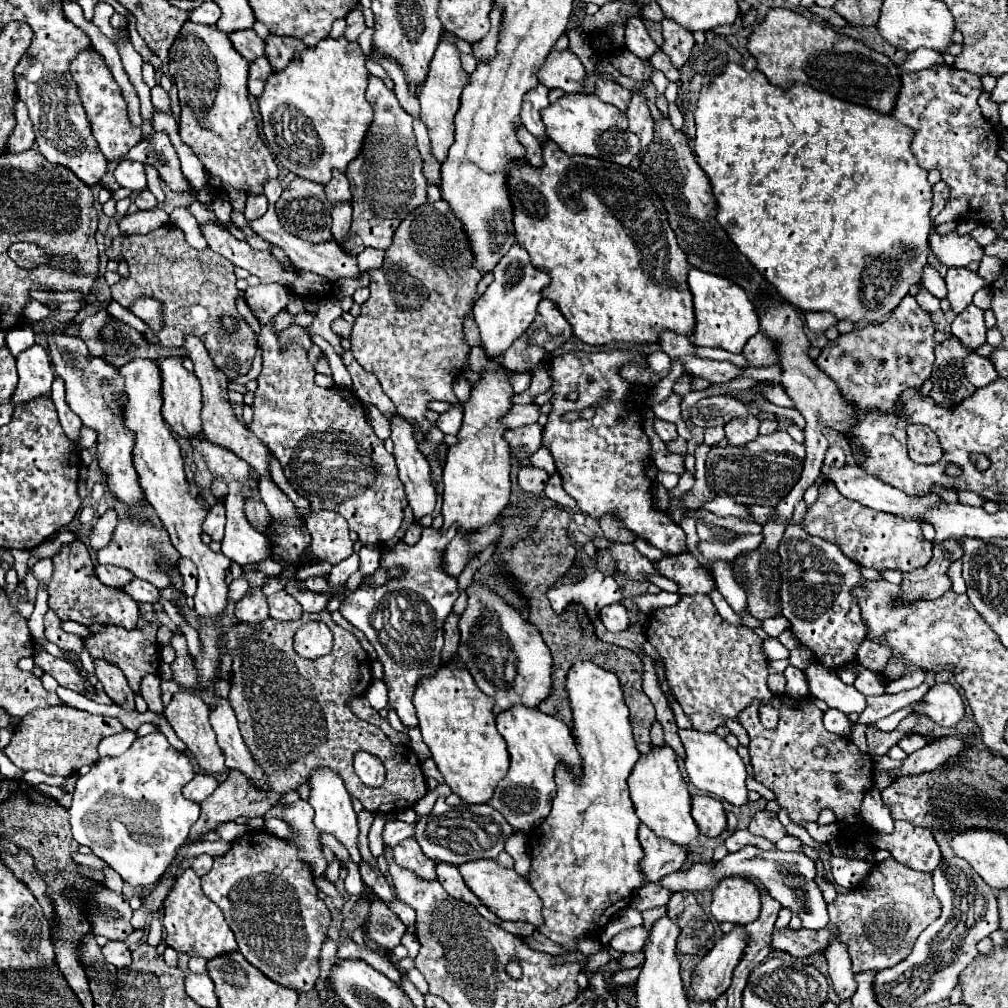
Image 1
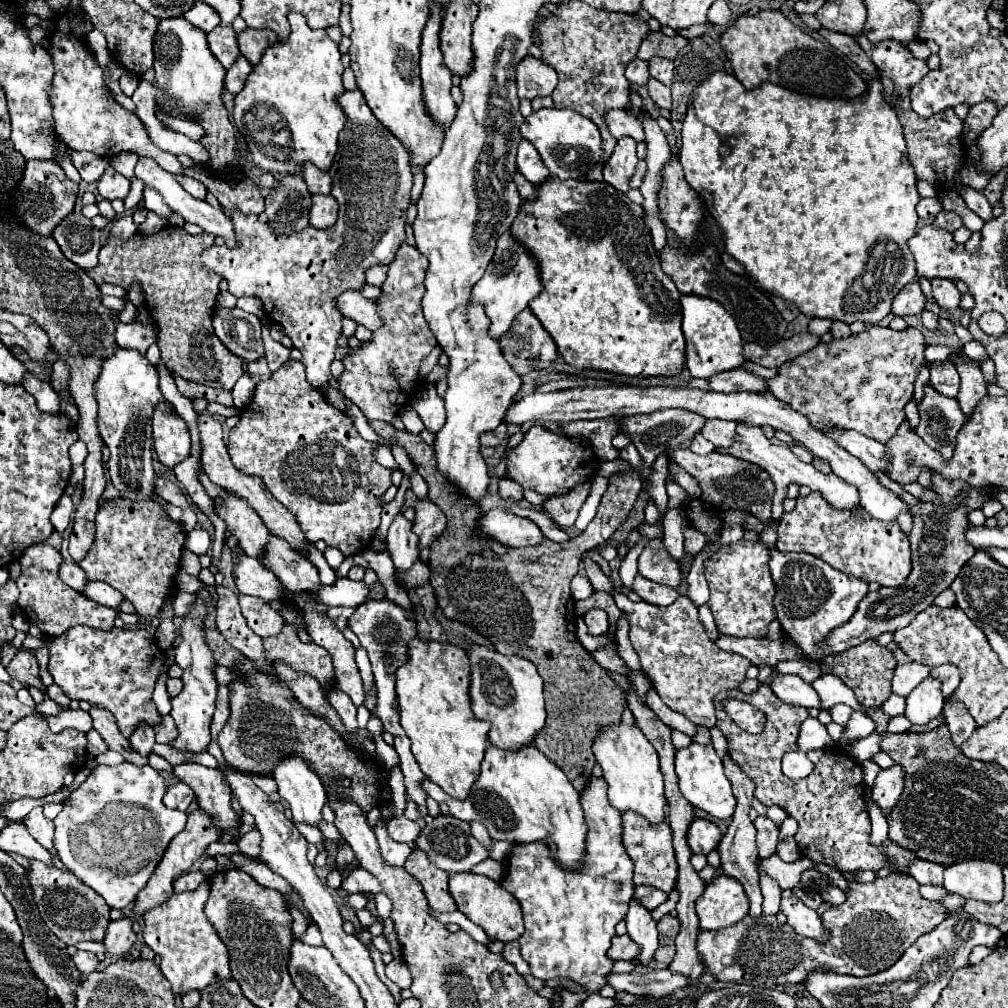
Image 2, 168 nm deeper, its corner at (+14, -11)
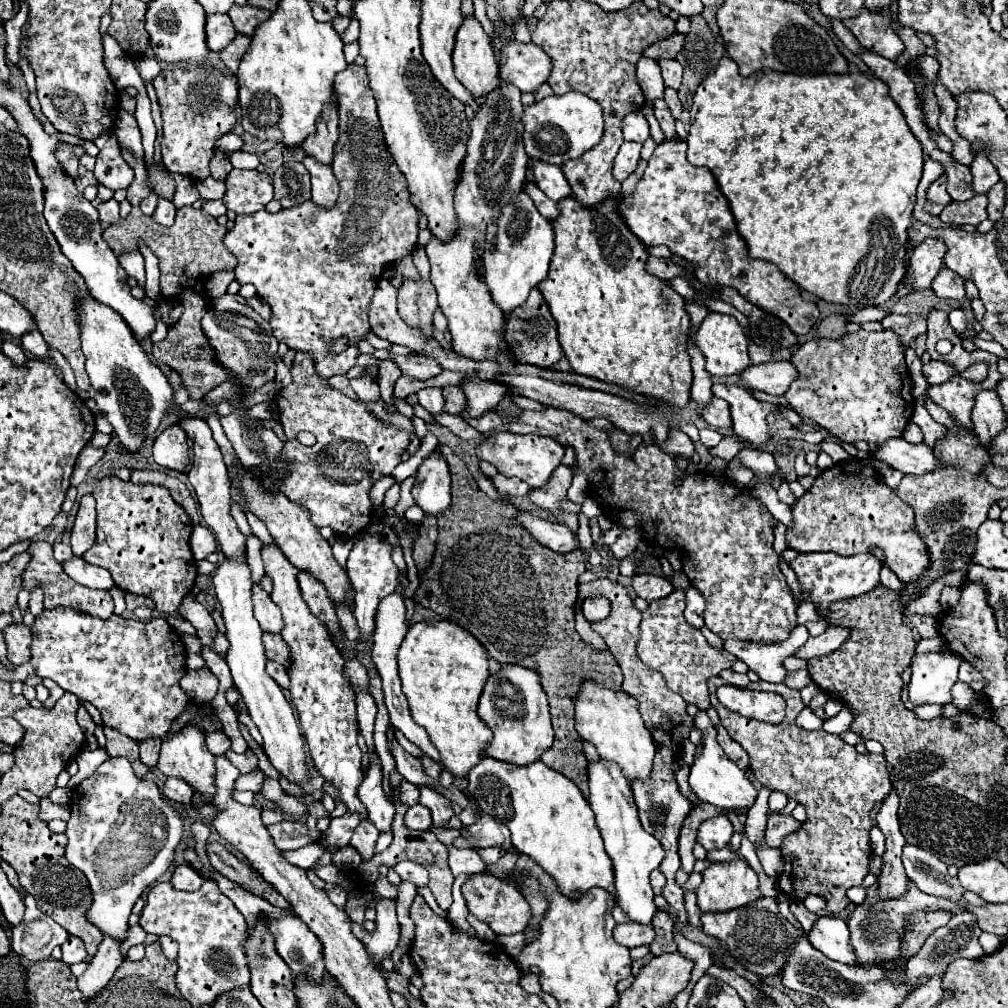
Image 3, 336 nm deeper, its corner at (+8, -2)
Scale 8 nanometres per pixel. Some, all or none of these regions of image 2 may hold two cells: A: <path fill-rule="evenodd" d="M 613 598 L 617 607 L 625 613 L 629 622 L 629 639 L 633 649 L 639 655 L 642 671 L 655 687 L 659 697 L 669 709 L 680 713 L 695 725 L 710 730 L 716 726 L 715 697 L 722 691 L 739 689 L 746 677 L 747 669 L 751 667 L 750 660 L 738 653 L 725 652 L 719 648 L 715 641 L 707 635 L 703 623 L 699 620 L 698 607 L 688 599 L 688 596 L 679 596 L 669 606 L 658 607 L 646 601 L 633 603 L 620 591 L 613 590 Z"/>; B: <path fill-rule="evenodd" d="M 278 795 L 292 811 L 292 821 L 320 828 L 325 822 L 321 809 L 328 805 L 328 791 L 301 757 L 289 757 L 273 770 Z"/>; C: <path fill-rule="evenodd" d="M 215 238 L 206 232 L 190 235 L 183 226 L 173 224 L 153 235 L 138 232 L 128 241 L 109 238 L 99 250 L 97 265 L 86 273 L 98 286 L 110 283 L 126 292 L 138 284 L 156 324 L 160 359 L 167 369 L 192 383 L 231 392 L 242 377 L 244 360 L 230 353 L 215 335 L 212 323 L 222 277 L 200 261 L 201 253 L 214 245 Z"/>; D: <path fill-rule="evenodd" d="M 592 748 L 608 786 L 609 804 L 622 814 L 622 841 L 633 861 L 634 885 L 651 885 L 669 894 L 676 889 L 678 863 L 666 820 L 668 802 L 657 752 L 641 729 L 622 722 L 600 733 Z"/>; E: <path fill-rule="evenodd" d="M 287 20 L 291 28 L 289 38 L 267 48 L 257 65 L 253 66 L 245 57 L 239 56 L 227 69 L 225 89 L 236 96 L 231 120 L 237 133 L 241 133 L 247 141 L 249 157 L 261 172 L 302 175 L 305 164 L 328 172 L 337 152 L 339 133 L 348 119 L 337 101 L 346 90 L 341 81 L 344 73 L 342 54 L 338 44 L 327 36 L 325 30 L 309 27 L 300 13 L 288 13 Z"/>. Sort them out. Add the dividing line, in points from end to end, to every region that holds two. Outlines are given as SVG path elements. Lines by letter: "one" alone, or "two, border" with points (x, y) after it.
A: one
B: one
C: one
D: two, border (621, 813), (625, 811), (634, 812), (653, 825), (666, 820)
E: two, border (254, 66), (244, 81), (236, 96)

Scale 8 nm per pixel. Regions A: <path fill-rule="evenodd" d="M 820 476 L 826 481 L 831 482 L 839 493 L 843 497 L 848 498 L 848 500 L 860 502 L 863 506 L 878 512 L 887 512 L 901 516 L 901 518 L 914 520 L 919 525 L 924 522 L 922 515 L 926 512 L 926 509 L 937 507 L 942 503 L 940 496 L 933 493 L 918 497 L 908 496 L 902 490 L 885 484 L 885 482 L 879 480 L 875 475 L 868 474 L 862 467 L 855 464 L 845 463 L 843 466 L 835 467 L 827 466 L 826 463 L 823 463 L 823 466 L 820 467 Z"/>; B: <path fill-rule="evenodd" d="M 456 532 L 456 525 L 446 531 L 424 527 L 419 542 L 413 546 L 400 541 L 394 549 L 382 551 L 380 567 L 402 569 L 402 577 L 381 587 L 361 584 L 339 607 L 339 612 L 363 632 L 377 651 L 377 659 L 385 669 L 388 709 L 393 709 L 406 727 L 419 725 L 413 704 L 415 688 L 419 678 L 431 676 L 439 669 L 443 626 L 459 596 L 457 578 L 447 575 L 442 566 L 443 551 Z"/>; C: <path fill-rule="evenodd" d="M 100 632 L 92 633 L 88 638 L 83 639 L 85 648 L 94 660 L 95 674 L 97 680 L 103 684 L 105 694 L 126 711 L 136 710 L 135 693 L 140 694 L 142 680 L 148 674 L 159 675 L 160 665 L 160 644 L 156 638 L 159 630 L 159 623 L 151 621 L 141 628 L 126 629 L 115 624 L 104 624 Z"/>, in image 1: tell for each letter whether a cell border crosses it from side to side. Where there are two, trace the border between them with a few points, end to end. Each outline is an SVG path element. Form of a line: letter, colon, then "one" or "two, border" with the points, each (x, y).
A: one
B: one
C: two, border (94, 661), (105, 660), (109, 664), (114, 665), (122, 673), (128, 687), (133, 692)

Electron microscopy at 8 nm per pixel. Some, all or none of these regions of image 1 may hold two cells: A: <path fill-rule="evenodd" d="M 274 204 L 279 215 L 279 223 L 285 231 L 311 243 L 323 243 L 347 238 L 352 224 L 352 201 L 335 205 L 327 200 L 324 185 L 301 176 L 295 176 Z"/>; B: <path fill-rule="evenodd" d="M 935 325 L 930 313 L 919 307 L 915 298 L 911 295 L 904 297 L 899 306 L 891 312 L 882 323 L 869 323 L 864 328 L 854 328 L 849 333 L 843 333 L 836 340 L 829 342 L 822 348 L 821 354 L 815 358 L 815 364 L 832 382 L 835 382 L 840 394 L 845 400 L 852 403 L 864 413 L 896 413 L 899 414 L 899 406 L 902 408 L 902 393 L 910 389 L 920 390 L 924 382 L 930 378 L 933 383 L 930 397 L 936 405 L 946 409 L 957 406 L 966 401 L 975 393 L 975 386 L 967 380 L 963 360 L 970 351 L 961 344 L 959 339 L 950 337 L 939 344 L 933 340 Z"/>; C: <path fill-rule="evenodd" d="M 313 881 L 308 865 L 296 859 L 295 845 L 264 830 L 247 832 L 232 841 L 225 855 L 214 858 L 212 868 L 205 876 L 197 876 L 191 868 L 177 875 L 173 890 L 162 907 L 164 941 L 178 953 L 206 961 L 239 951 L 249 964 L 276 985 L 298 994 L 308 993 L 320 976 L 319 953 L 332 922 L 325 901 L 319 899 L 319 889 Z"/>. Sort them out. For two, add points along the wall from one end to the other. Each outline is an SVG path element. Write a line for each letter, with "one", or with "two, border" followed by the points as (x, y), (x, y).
A: two, border (334, 205), (330, 211), (330, 231), (334, 239)
B: two, border (938, 344), (933, 350), (930, 377)
C: two, border (200, 877), (202, 891), (222, 911), (224, 919), (232, 931), (238, 950)

